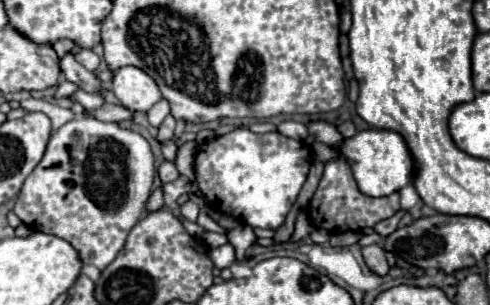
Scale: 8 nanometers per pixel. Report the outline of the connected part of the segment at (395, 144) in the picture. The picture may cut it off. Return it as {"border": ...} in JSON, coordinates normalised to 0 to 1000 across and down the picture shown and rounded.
{"border":[[[743,426],[743,433],[731,433],[714,459],[702,459],[702,472],[690,492],[673,485],[657,466],[641,466],[633,485],[637,485],[641,518],[653,531],[669,531],[669,525],[686,518],[690,505],[698,505],[722,564],[731,623],[747,643],[763,643],[763,649],[796,643],[796,636],[820,623],[824,610],[841,603],[841,584],[845,584],[845,518],[841,518],[824,452],[812,433]]]}

